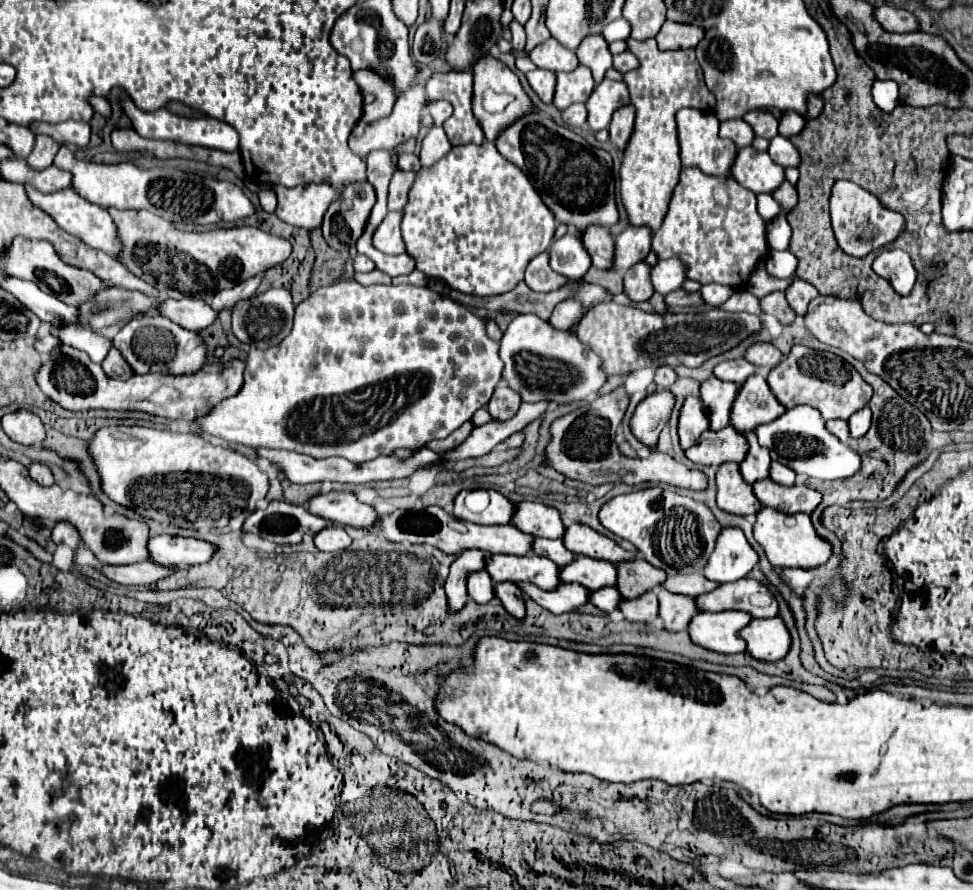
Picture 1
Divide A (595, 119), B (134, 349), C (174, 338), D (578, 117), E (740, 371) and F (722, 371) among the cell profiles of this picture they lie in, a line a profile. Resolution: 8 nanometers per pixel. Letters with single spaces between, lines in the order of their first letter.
A
B C
D
E F

